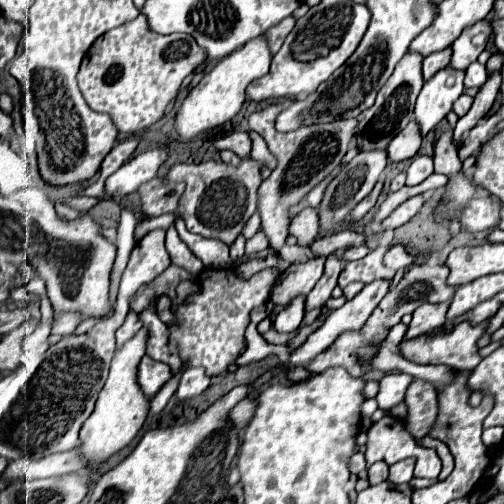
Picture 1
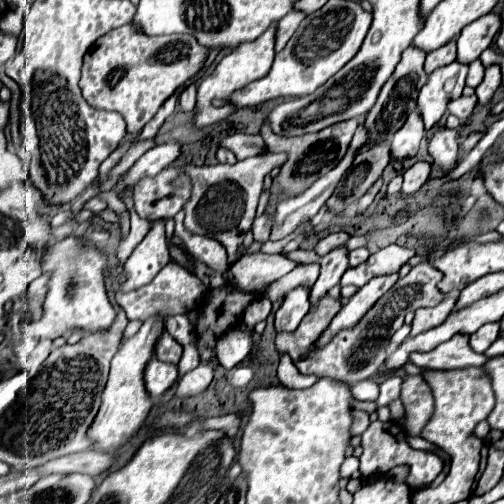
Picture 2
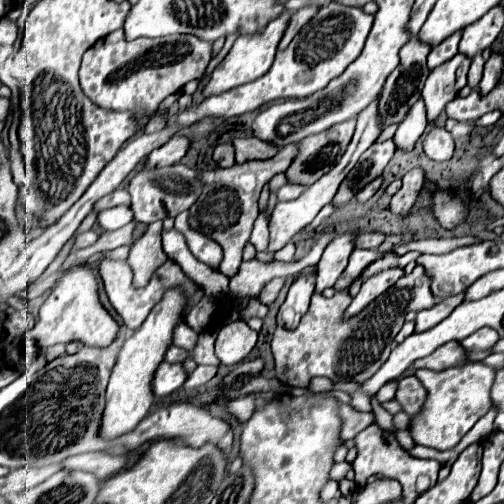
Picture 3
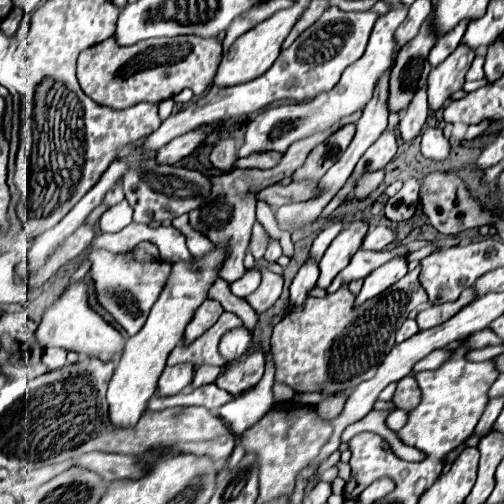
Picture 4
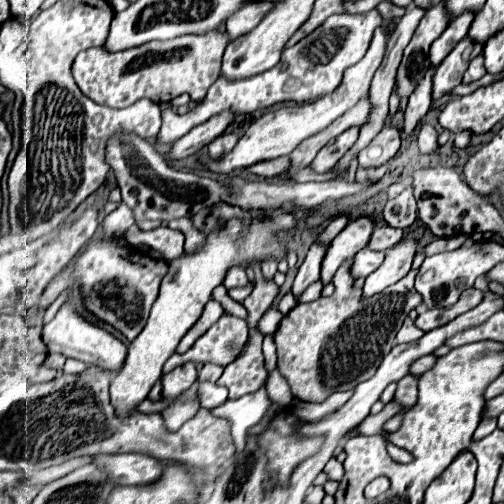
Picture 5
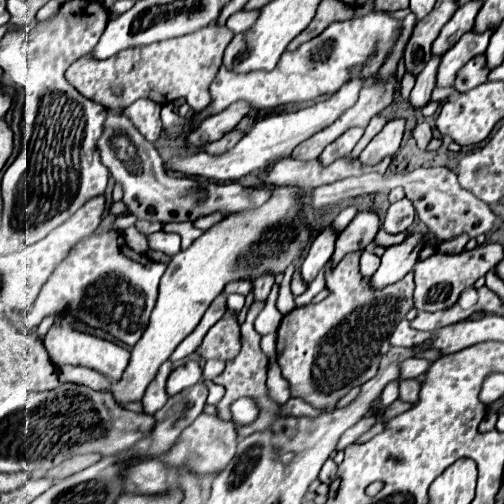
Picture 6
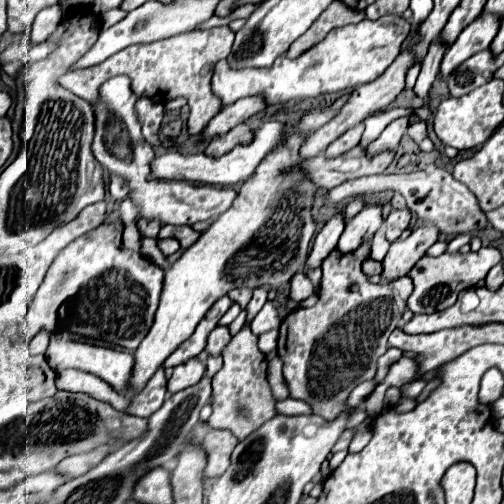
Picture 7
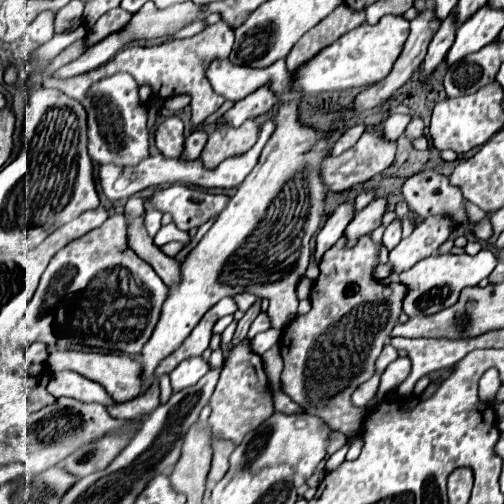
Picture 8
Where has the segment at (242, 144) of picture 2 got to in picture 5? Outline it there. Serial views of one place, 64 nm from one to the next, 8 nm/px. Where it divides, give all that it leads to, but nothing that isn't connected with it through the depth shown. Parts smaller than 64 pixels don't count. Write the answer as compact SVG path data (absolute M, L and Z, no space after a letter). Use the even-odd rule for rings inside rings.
M280 156L280 158L256 162L256 164L248 166L248 168L244 168L244 172L250 172L250 174L262 176L262 178L274 178L274 176L278 176L280 172L284 172L286 168L288 168L288 156Z

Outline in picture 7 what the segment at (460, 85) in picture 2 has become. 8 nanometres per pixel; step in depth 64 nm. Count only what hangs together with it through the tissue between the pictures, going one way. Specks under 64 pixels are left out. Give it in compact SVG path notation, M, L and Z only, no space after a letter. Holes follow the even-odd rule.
M482 14L470 26L466 26L460 38L452 46L448 46L444 54L444 60L440 64L440 78L446 80L456 70L456 66L460 66L470 56L486 50L494 40L498 28L500 28L500 18L492 14Z

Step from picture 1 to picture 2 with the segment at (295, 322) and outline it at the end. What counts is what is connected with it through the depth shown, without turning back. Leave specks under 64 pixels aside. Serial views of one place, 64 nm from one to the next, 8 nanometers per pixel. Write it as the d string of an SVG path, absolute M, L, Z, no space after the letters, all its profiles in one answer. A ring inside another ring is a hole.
M294 288L282 302L276 312L276 330L278 332L294 332L302 318L308 314L308 288Z

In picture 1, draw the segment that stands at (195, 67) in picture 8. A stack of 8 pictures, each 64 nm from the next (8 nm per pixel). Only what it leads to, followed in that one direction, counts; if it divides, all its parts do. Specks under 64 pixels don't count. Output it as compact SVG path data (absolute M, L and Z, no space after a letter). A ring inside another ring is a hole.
M138 14L138 18L108 30L92 44L82 60L78 86L96 112L110 114L120 132L134 134L162 118L166 106L178 96L184 78L204 60L204 50L192 36L158 34L148 26L148 18Z

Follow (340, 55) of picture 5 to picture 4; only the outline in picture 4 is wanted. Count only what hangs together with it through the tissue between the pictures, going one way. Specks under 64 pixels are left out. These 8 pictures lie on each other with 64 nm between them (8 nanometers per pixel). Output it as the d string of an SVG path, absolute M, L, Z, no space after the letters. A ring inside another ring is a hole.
M336 6L326 8L326 12L320 16L316 24L306 28L288 50L280 52L276 64L264 76L250 80L248 84L238 84L232 88L212 86L208 94L204 94L196 102L188 104L186 108L178 110L168 120L164 120L158 130L154 130L134 148L134 152L136 154L156 152L164 144L168 144L172 138L178 138L186 134L188 130L194 130L202 124L210 124L216 120L228 120L234 116L252 114L256 110L266 108L268 104L276 100L304 102L304 100L314 98L320 92L330 90L340 80L342 72L364 54L364 48L366 48L366 42L368 42L368 36L372 32L376 18L378 16L374 12L344 12Z

